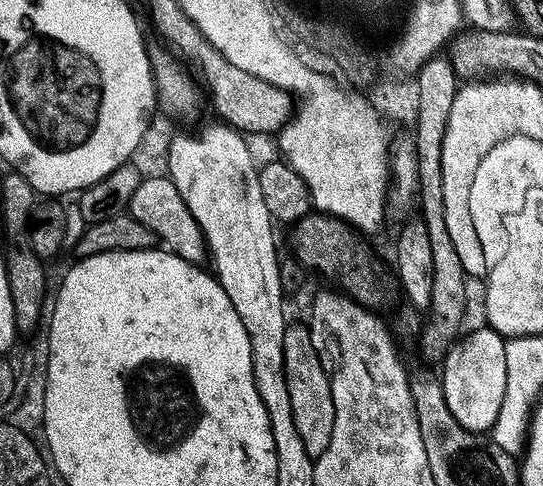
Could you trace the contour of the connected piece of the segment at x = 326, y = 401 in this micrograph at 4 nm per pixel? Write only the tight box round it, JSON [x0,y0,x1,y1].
[284,326,336,461]

